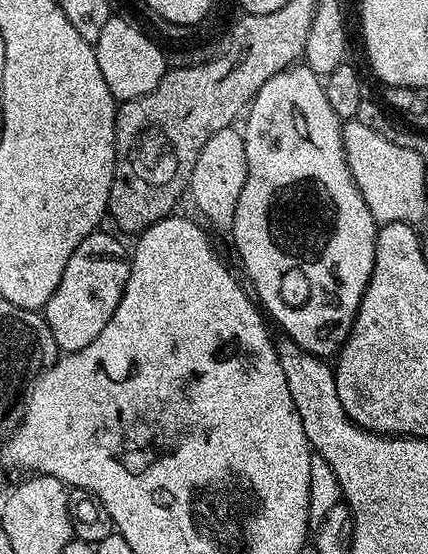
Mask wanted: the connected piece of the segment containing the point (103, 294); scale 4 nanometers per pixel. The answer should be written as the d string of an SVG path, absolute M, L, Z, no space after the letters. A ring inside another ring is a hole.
M105 231L93 232L77 245L77 249L73 249L73 257L69 257L65 273L61 273L61 285L57 285L53 297L49 297L47 302L47 330L50 338L55 338L60 352L85 349L85 345L89 345L89 341L109 325L109 317L113 317L131 276L131 264L125 258L125 251L123 255L122 245Z

